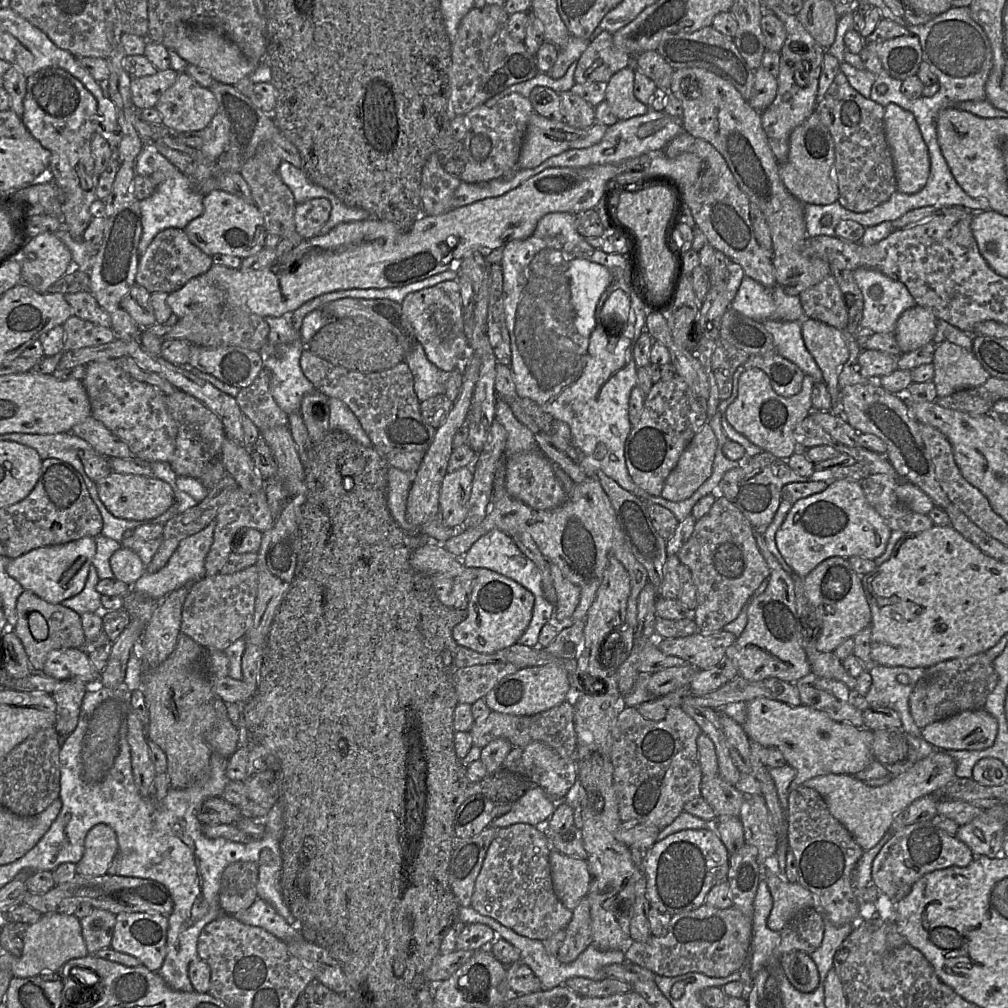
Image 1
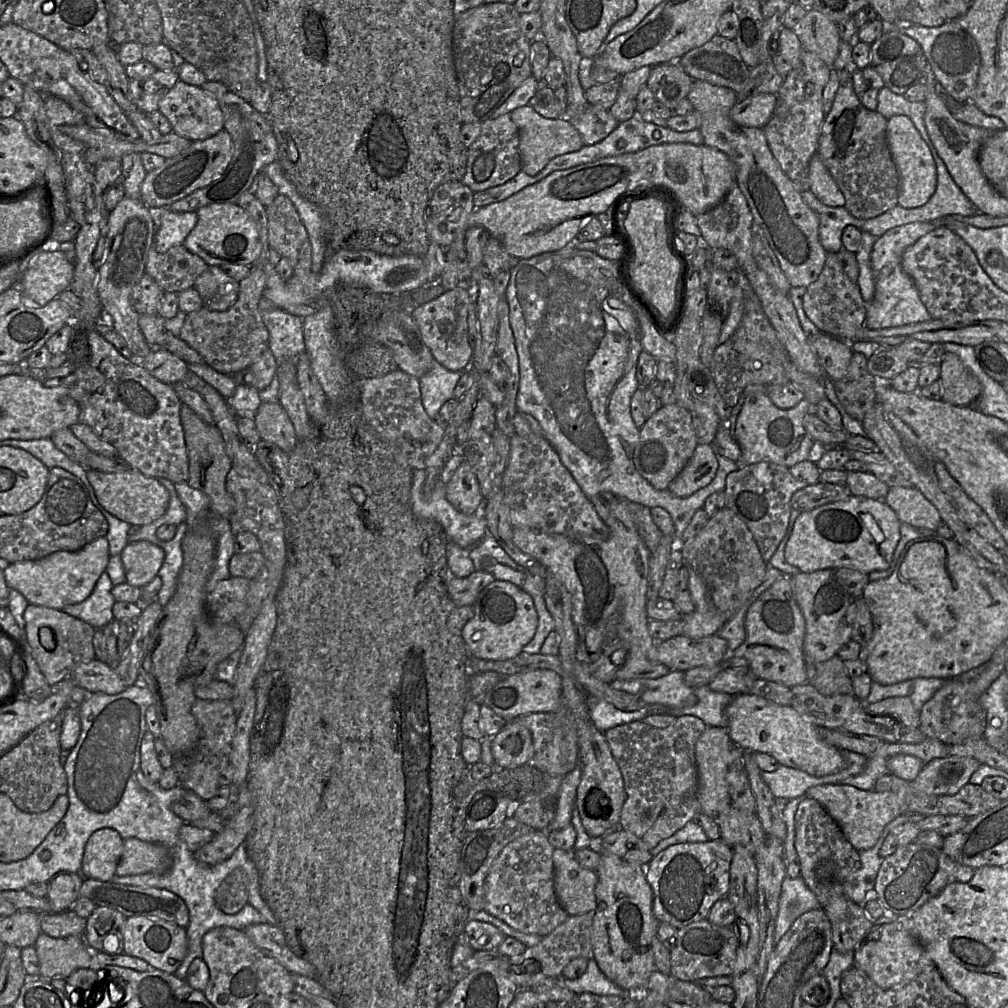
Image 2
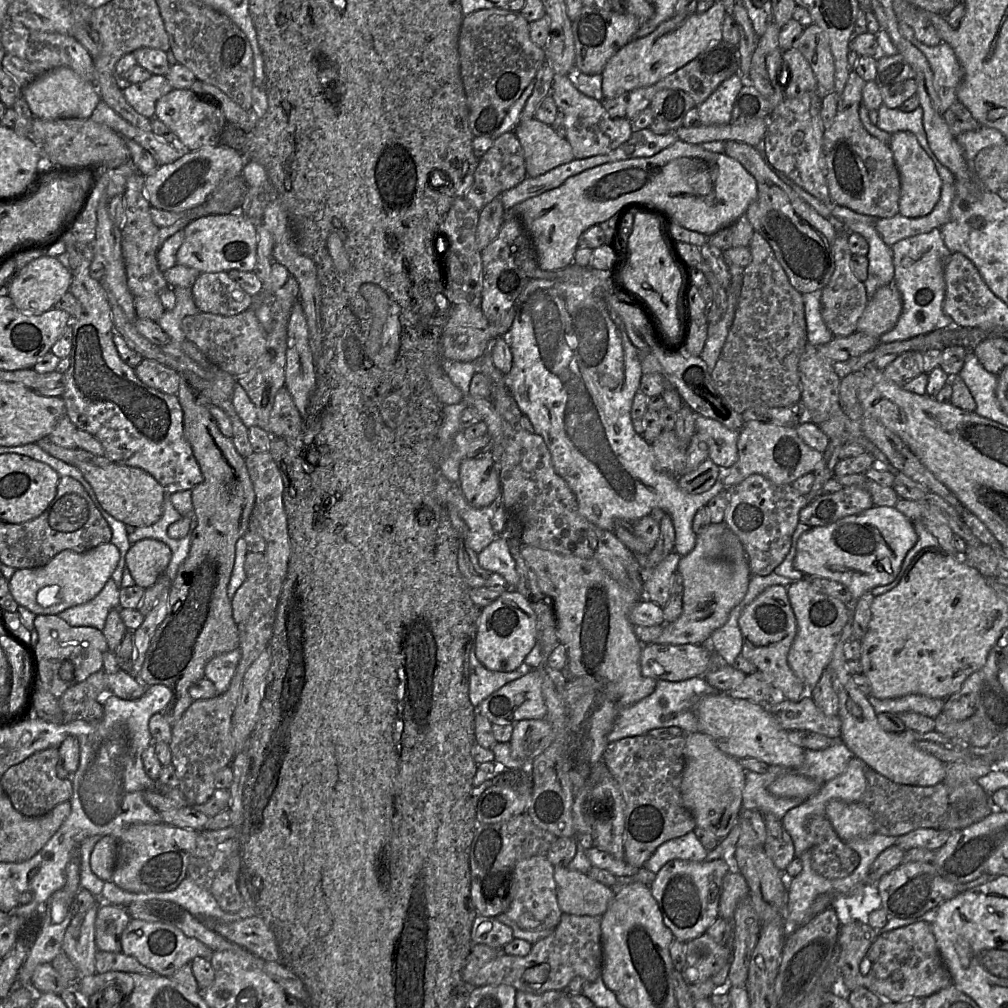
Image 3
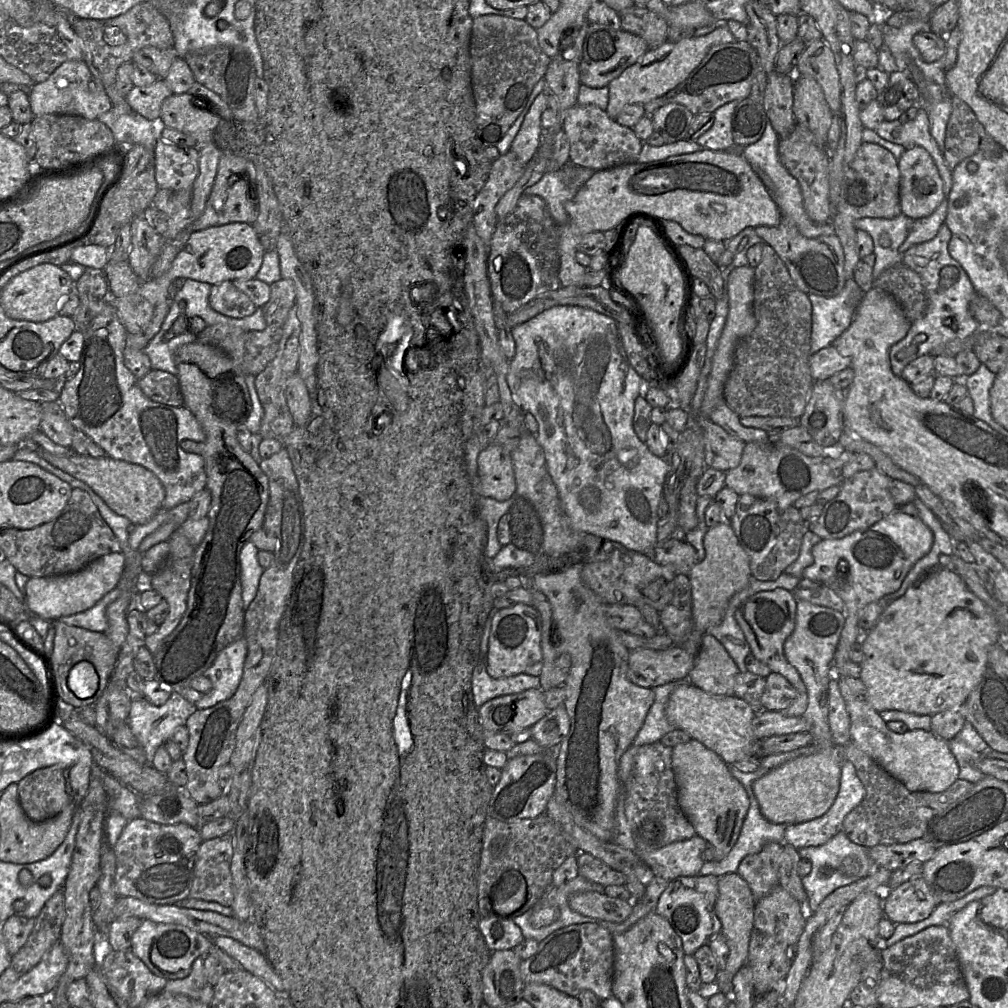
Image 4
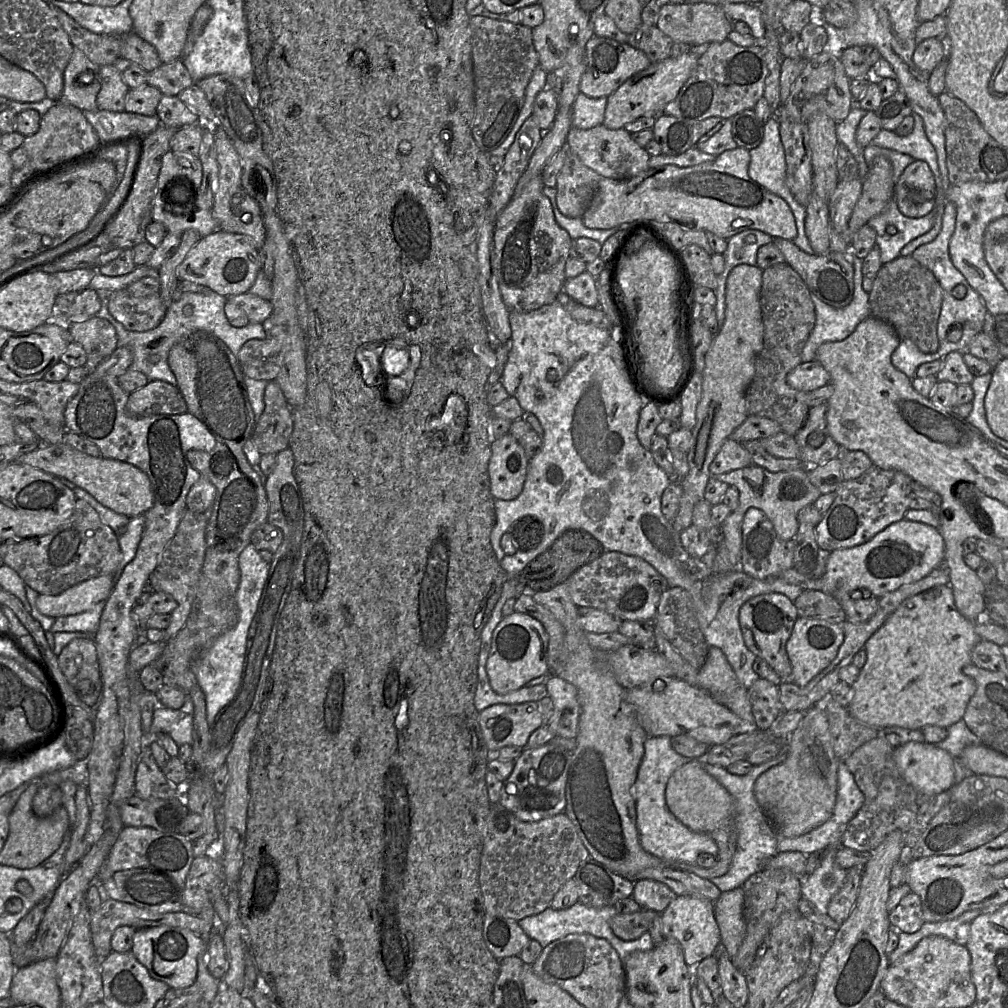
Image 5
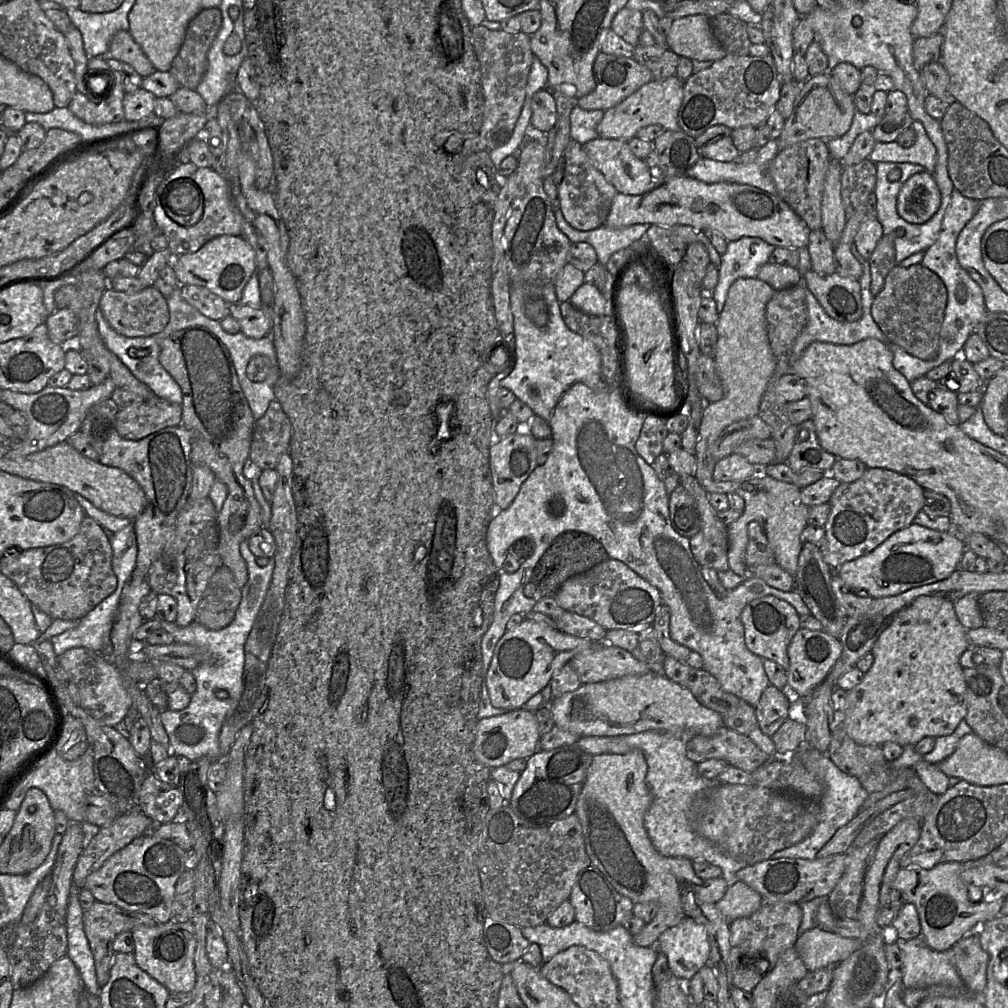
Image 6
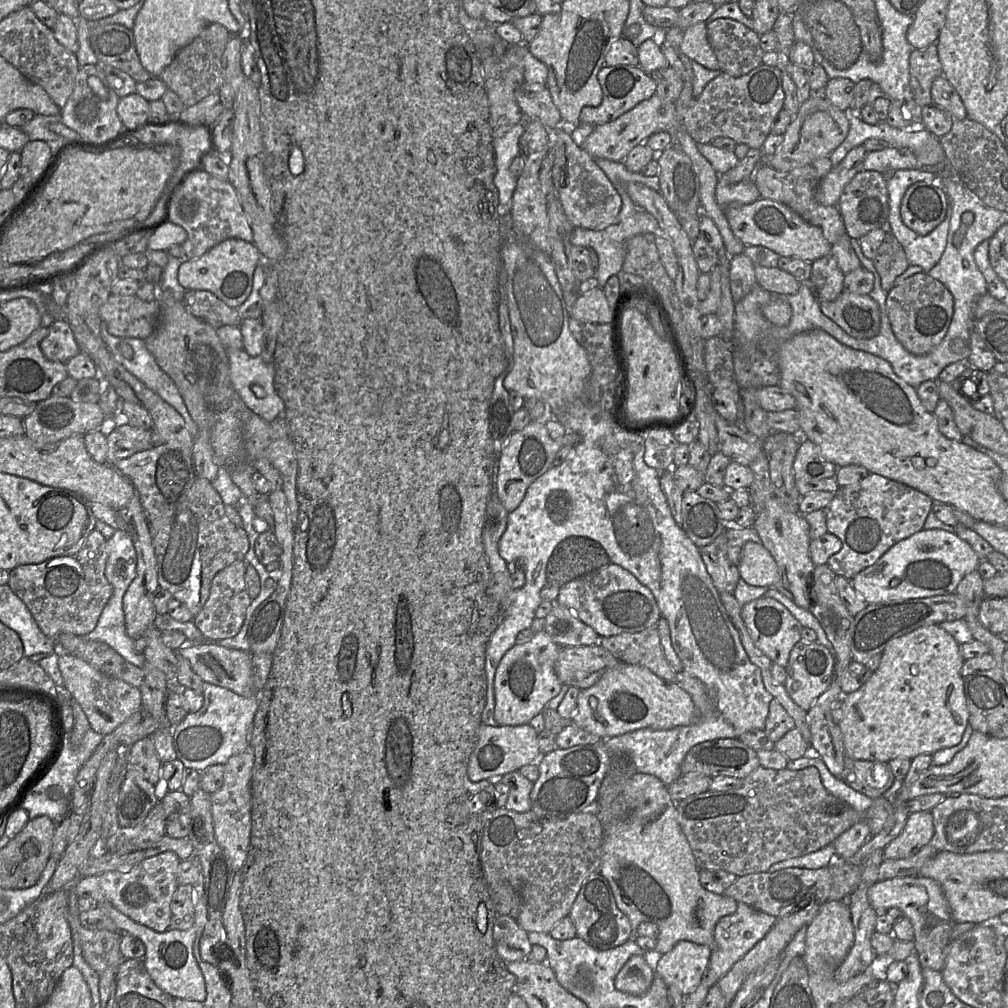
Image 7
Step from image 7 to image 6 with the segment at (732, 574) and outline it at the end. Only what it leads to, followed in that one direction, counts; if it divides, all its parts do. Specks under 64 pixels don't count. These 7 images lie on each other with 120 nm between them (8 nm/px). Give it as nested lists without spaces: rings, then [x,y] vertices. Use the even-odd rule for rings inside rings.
[[[693,475],[681,476],[680,484],[695,500],[701,516],[701,529],[690,538],[695,560],[701,568],[708,567],[717,572],[729,570],[728,528],[711,505],[709,494]]]

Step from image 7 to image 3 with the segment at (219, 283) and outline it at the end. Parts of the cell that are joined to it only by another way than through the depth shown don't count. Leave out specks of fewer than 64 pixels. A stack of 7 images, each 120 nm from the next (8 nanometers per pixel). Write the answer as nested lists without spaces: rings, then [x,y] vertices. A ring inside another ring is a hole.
[[[240,211],[201,216],[191,221],[184,232],[184,241],[176,255],[177,264],[194,268],[200,273],[254,271],[257,257],[256,223]]]

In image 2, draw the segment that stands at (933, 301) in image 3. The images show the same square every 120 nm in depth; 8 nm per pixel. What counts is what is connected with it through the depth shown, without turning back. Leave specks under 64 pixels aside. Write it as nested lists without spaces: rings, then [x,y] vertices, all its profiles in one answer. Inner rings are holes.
[[[912,222],[892,228],[876,239],[871,253],[875,293],[873,299],[867,302],[864,326],[870,329],[885,329],[932,320],[913,279],[902,267],[902,256],[908,247],[937,226],[931,222]]]

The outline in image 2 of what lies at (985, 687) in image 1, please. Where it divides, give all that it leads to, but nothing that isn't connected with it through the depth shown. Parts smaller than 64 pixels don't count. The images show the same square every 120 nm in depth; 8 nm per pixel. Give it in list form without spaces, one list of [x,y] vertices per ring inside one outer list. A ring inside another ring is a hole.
[[[974,679],[948,680],[946,685],[941,687],[920,709],[920,731],[927,738],[939,740],[946,745],[960,744],[969,738],[983,737],[986,730],[986,712],[980,703],[981,695],[978,694]]]

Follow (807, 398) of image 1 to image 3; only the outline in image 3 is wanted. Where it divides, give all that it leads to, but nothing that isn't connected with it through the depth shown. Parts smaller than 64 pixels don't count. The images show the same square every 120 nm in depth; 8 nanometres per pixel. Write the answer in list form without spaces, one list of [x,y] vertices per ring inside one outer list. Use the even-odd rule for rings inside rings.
[[[757,420],[744,424],[739,431],[737,447],[738,460],[729,468],[721,468],[721,480],[725,488],[741,483],[752,474],[760,474],[777,485],[791,485],[802,475],[814,472],[823,458],[822,453],[803,442],[795,426]]]

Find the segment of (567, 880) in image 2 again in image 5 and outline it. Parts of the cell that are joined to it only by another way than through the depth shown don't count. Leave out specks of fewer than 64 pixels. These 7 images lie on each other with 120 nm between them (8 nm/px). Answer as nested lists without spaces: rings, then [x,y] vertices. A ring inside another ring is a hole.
[[[640,909],[631,914],[616,914],[610,920],[610,926],[617,937],[624,941],[640,938],[650,929],[657,912]]]

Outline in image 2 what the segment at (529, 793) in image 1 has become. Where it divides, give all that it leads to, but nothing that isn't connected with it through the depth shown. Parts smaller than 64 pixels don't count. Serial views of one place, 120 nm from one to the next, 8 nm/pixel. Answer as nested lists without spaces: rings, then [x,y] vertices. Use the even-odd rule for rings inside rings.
[[[579,765],[564,776],[559,790],[555,817],[547,830],[559,830],[571,824],[571,814],[575,808],[577,787],[580,780],[581,768]]]

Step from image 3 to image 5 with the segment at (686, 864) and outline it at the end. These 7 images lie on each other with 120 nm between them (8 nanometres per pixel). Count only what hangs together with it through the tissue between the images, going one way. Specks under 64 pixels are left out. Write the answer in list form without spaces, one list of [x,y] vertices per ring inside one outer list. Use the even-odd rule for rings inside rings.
[[[676,896],[660,916],[663,937],[679,942],[685,962],[690,968],[694,969],[703,959],[717,955],[721,947],[721,935],[713,902],[692,896]]]

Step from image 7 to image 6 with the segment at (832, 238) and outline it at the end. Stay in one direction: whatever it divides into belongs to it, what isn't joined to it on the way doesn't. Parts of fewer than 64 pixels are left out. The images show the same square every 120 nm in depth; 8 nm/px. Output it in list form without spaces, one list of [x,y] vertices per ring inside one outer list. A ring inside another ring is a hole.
[[[809,139],[781,150],[771,161],[767,172],[775,184],[777,195],[812,230],[822,230],[822,196],[831,157],[826,141]]]

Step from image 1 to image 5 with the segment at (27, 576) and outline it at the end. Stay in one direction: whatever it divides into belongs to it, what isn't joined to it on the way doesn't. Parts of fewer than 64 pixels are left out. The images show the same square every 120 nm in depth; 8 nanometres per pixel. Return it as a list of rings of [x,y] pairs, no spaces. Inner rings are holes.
[[[104,575],[72,586],[56,596],[38,595],[38,611],[48,617],[74,615],[107,600],[114,587],[114,576]]]

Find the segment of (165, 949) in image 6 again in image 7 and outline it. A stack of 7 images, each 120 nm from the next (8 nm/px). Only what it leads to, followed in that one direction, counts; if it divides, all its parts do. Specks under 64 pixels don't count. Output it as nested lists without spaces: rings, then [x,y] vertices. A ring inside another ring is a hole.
[[[107,901],[96,903],[122,932],[139,938],[145,945],[143,963],[154,983],[172,998],[204,1001],[206,986],[202,971],[193,954],[195,940],[195,924],[187,930],[168,929],[156,932],[153,929],[132,920]]]

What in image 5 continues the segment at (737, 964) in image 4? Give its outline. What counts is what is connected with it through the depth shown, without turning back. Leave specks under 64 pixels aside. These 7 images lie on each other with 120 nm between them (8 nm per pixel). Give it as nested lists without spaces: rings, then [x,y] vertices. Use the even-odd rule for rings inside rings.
[[[743,887],[721,893],[714,903],[714,914],[721,935],[721,947],[729,957],[734,957],[746,935]]]

